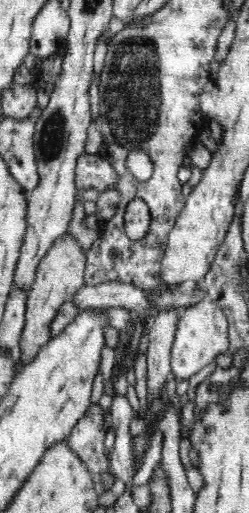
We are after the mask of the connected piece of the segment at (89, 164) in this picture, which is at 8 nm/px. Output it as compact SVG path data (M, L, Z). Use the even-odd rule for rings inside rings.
M86 152L79 155L76 162L74 181L79 191L95 188L98 192L114 188L118 179L110 162L98 154L91 155Z

